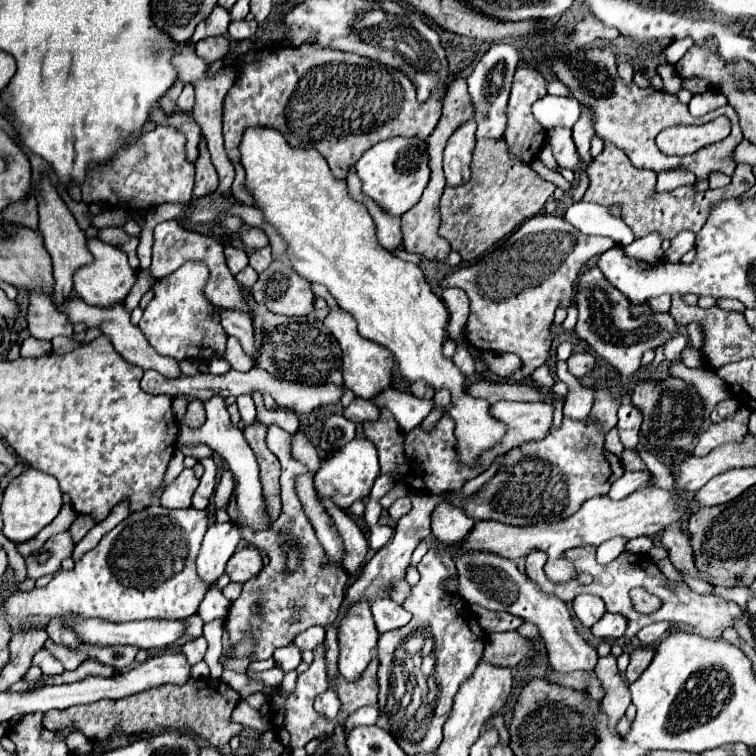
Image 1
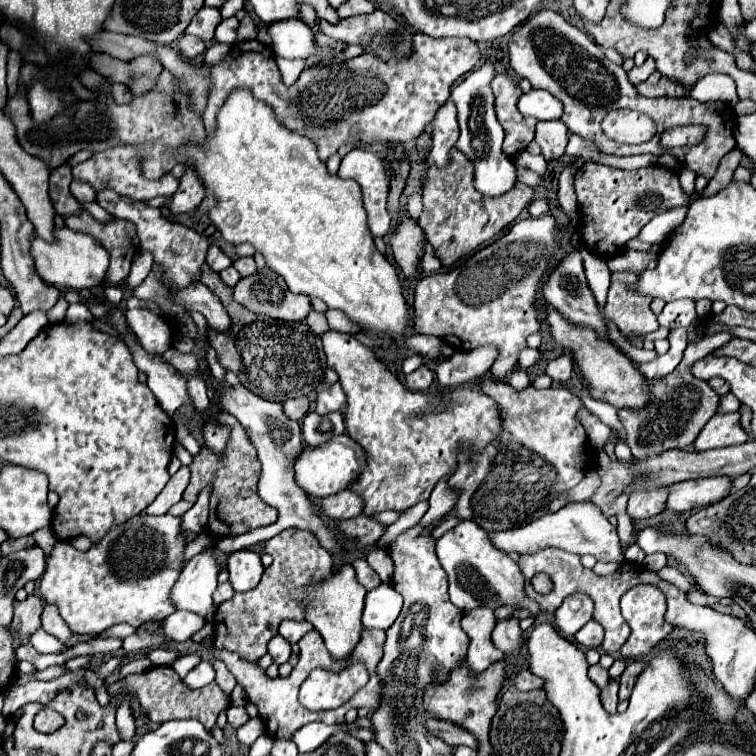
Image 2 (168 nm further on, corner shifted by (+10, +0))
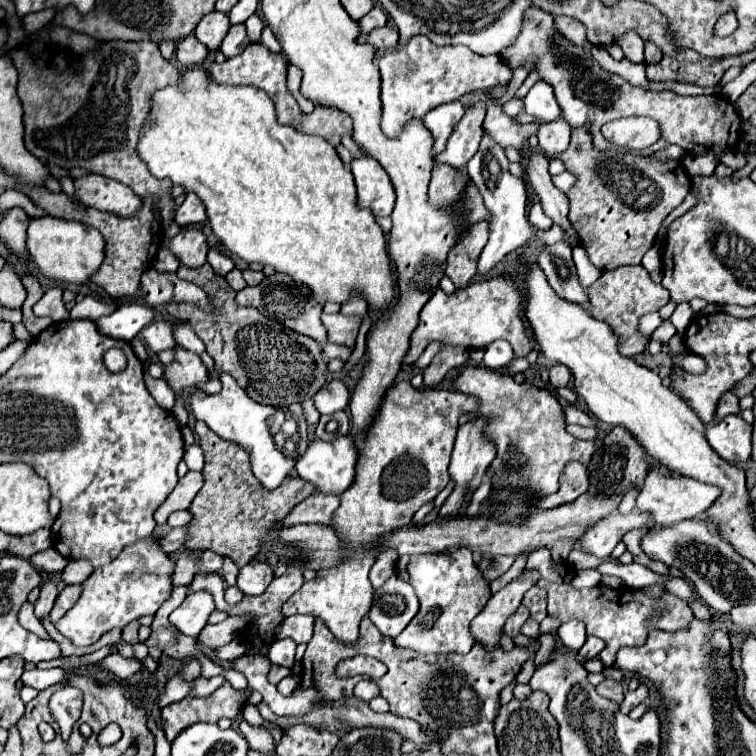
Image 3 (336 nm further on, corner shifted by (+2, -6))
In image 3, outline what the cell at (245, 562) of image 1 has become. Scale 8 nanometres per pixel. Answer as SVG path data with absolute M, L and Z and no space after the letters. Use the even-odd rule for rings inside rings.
M250 561L238 573L238 587L244 595L264 593L272 581L272 569L264 561Z

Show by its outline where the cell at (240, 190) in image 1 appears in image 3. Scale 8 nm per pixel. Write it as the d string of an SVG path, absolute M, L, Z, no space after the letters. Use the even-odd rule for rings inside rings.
M104 41L100 43L96 51L90 51L82 57L84 71L80 75L74 75L70 67L60 69L60 67L50 67L50 65L46 67L42 63L36 65L36 61L28 59L26 49L16 49L12 59L20 73L18 97L24 109L26 149L44 163L54 163L56 159L58 167L64 167L64 169L84 167L92 173L112 177L128 185L138 197L152 201L156 219L160 221L164 229L168 229L174 219L174 211L176 211L176 203L172 197L172 185L168 185L168 181L158 181L156 177L152 177L152 173L148 173L148 165L144 165L144 161L140 161L136 153L140 129L148 121L148 113L152 107L152 93L166 85L178 85L182 77L178 67L174 67L170 61L166 61L160 55L158 45L152 41L140 41L140 43Z

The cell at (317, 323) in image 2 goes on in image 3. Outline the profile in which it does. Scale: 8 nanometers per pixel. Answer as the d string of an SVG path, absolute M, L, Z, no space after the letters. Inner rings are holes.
M322 313L322 325L328 331L328 339L326 339L328 343L354 347L356 333L358 333L358 327L360 327L358 317L344 317L342 313L336 313L336 315Z

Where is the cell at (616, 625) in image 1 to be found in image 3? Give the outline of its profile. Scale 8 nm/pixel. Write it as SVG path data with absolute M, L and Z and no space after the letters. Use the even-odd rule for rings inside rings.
M590 635L590 637L586 639L586 643L582 645L582 649L578 651L578 659L584 659L584 661L594 659L594 657L598 657L598 653L600 653L604 647L606 647L606 645L604 645L604 641L600 641L600 637Z

